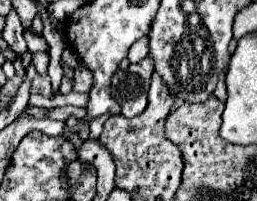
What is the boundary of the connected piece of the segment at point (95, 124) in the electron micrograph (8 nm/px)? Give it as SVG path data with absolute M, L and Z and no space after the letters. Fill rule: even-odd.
M104 114L100 118L94 118L89 123L90 135L89 139L98 139L103 131L103 125L110 117L110 114Z

